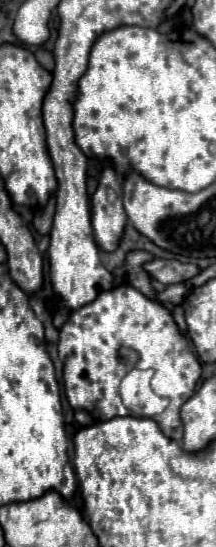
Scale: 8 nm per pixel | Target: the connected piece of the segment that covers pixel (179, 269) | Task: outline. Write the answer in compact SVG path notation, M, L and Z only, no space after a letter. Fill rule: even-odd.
M153 260L153 262L145 262L143 268L151 278L159 280L161 284L185 282L195 274L199 274L199 268L195 264L181 264L177 260Z

